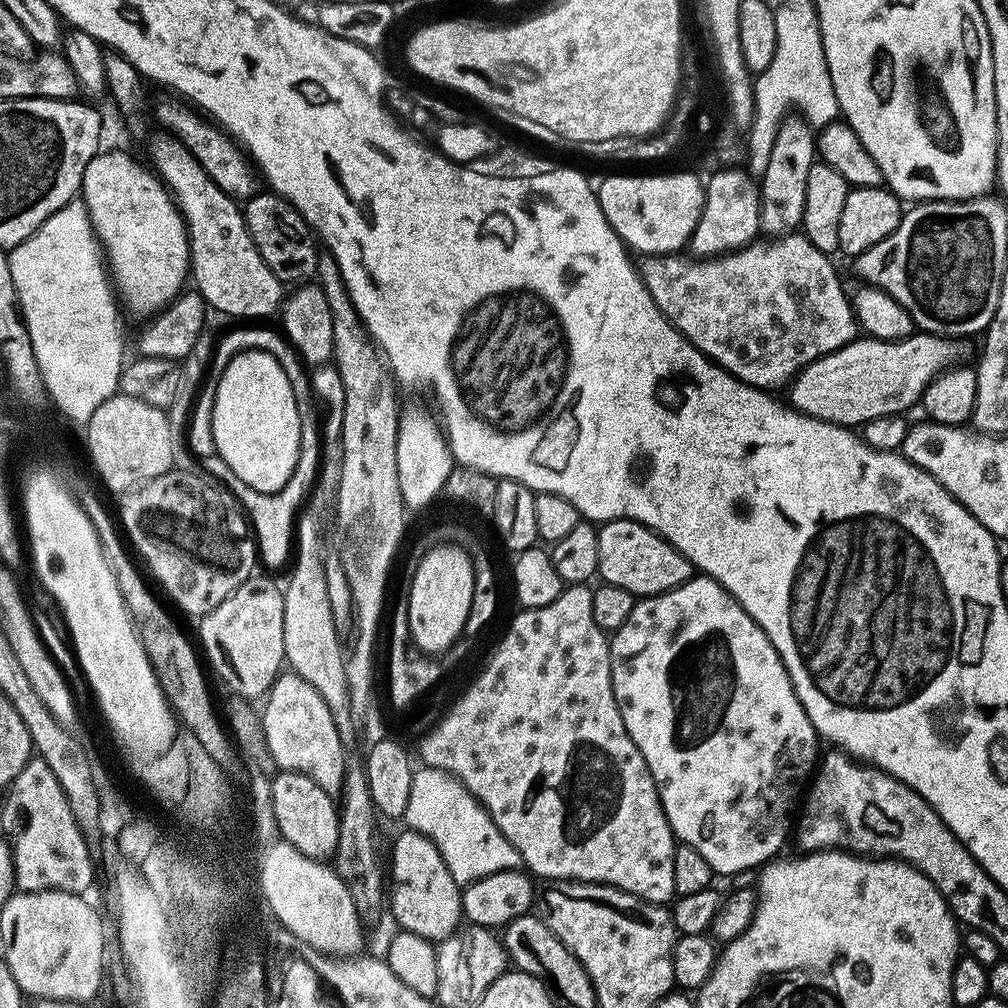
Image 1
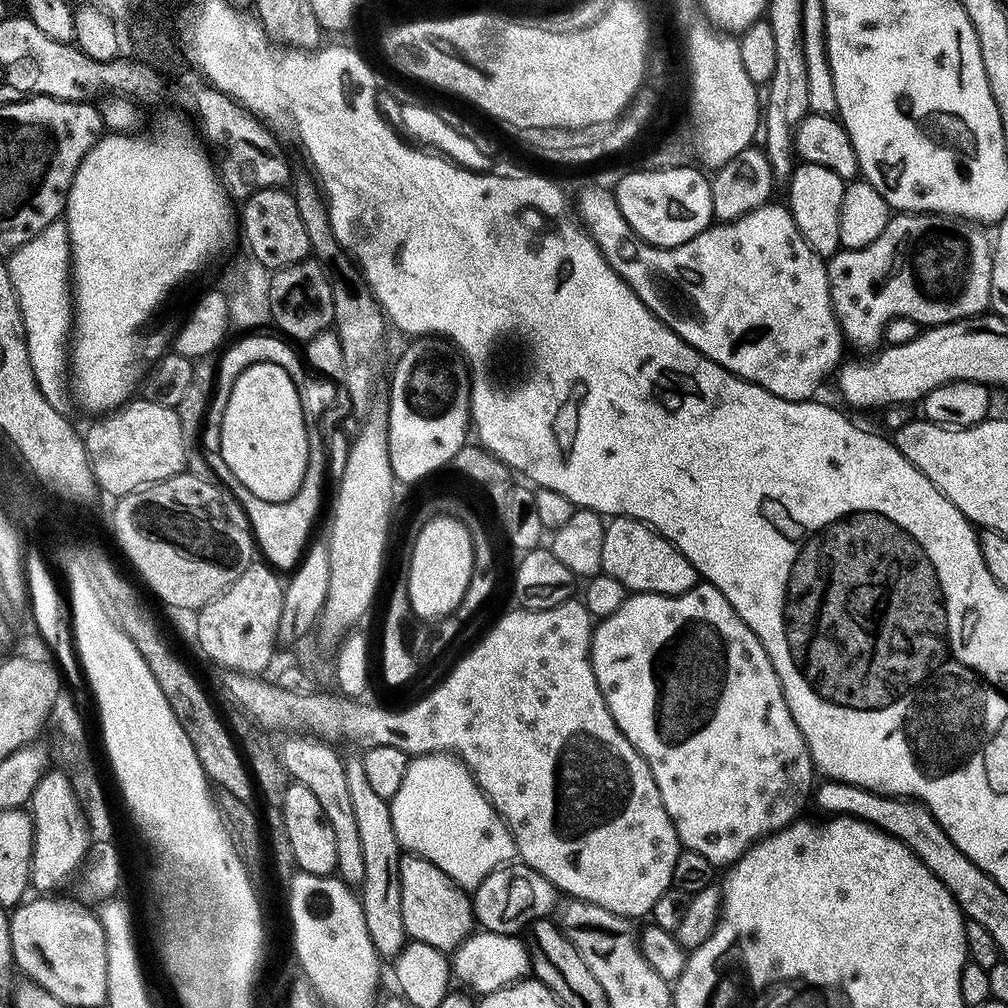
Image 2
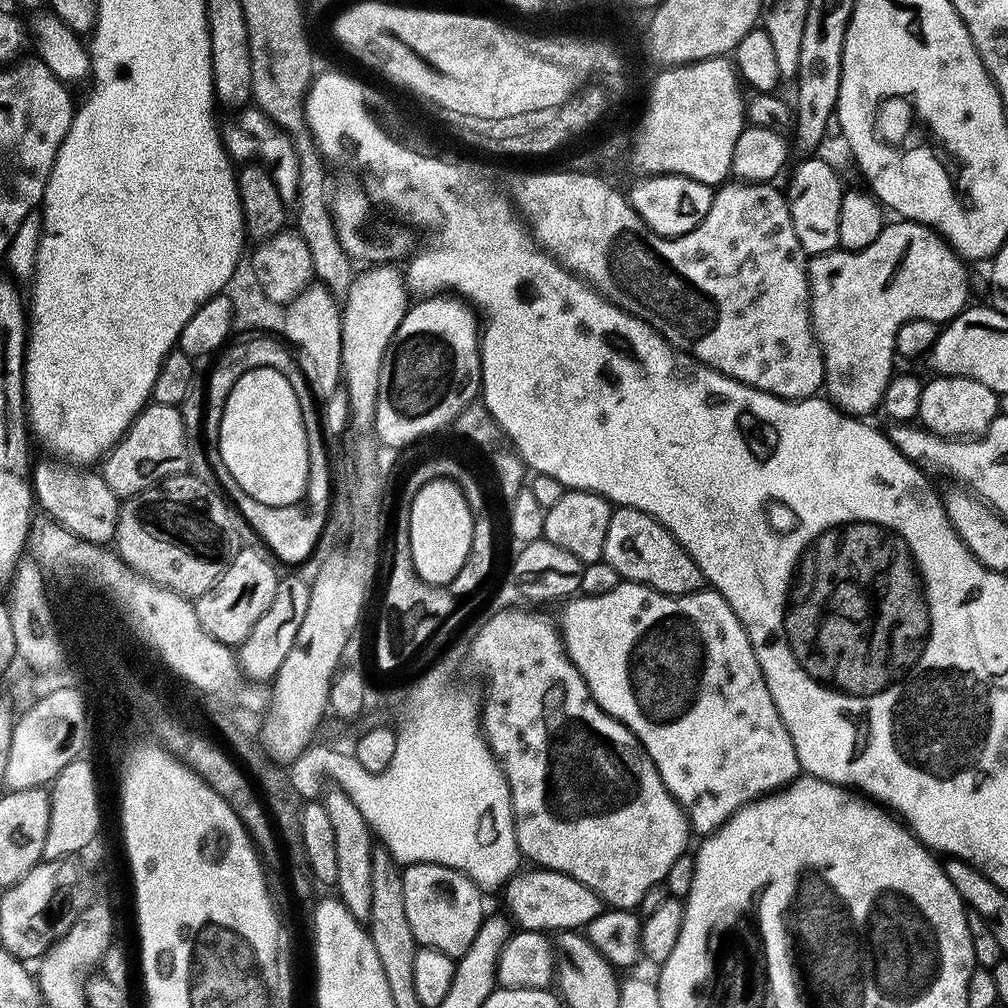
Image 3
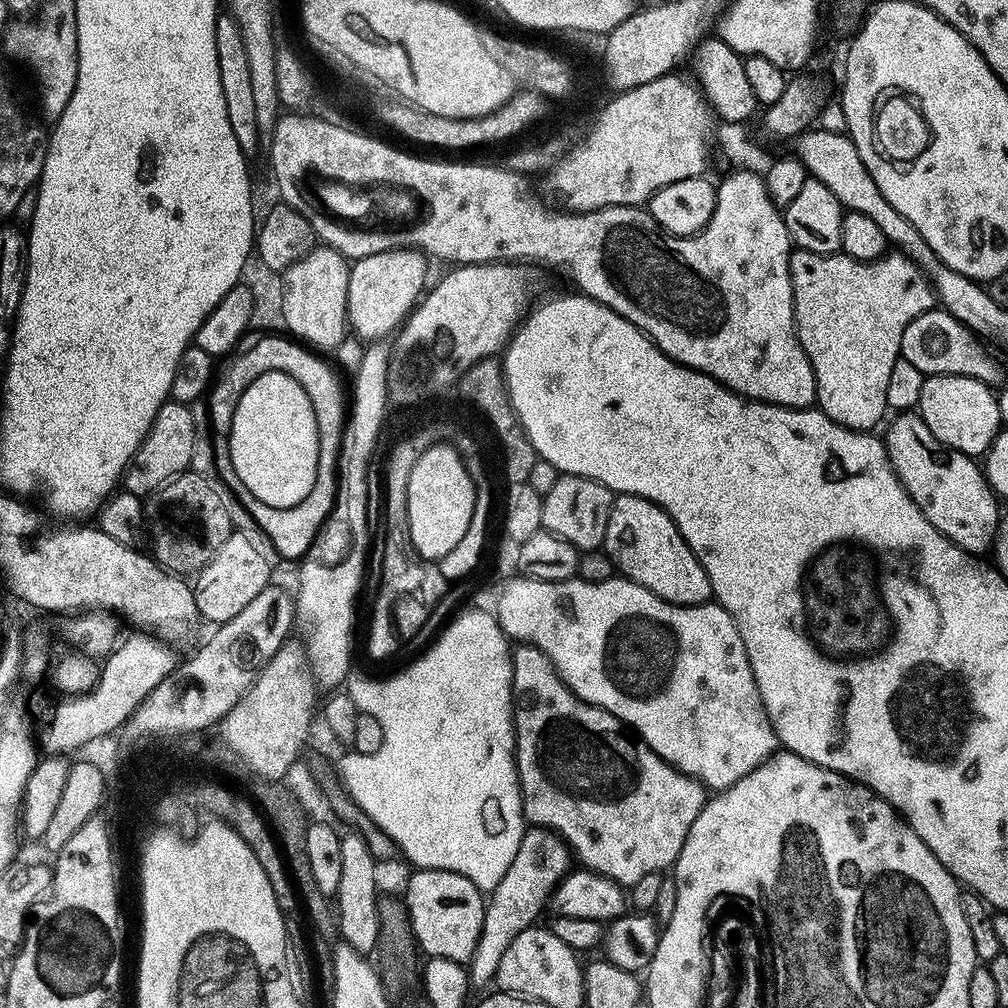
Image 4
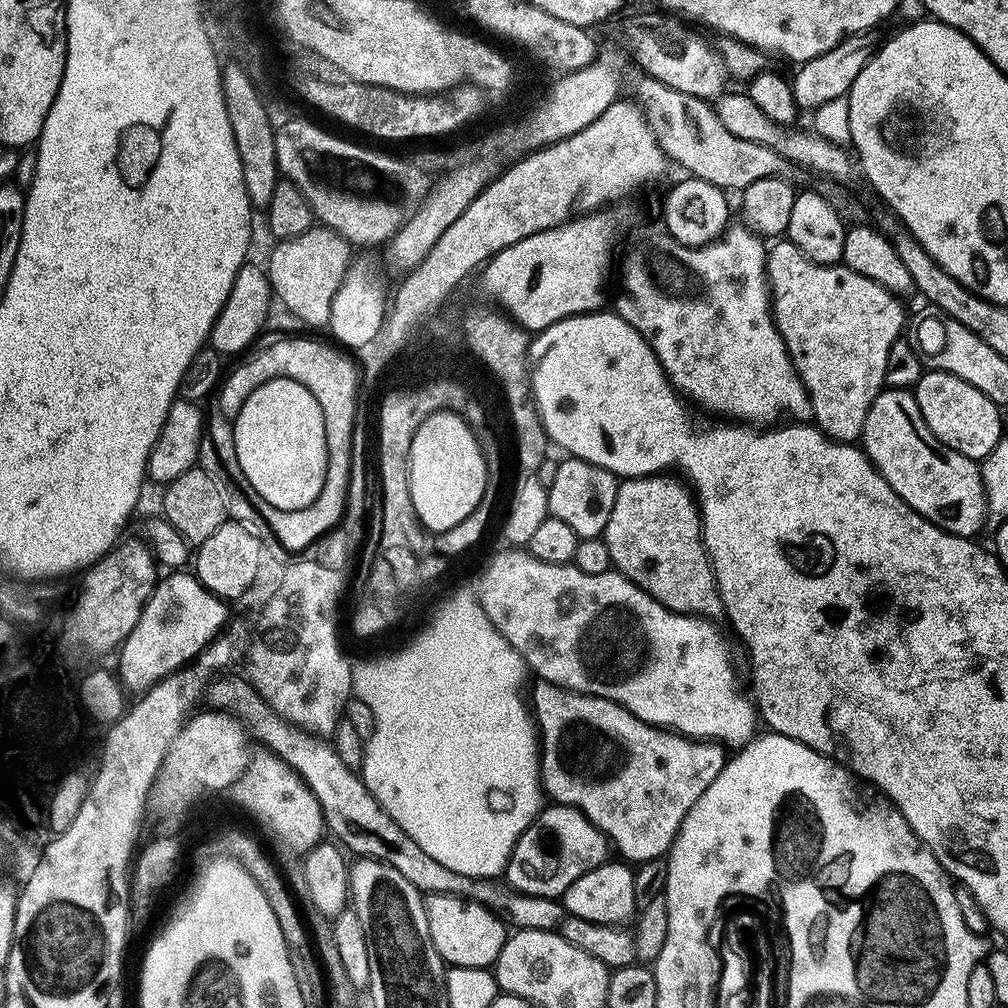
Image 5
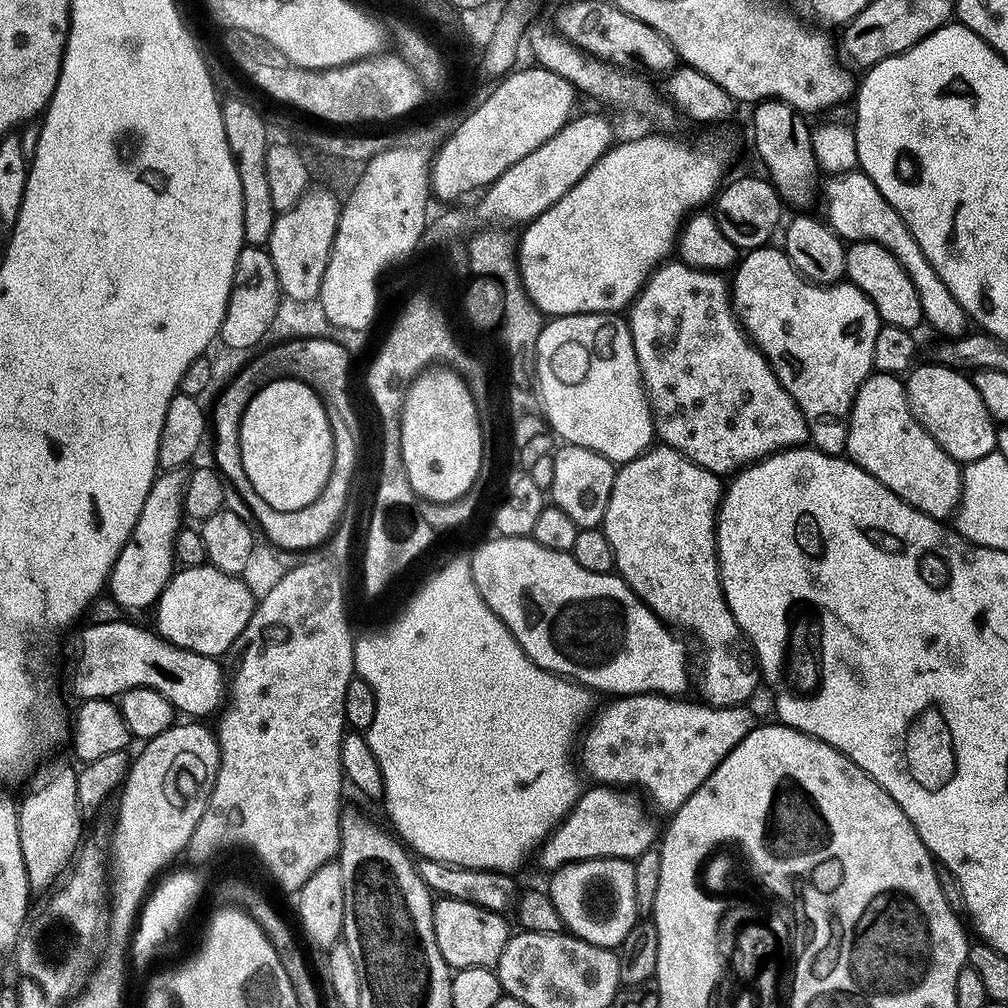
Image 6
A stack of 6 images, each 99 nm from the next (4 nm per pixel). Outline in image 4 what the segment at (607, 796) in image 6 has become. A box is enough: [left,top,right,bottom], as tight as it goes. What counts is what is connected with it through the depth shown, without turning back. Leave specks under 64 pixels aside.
[466,826,574,988]

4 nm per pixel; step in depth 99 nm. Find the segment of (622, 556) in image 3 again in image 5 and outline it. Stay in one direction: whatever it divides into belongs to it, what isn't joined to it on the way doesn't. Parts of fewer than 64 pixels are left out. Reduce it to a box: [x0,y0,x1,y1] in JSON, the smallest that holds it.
[602,474,725,618]

